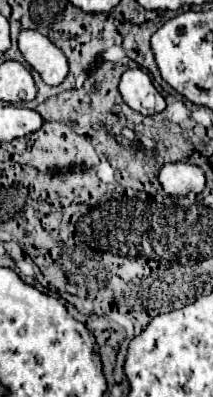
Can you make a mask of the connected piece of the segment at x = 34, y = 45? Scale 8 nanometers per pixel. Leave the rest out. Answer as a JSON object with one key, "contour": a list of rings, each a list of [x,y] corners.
{"contour":[[[22,31],[18,35],[18,47],[26,61],[40,73],[44,83],[60,85],[66,79],[70,71],[68,59],[46,35],[38,31]]]}

